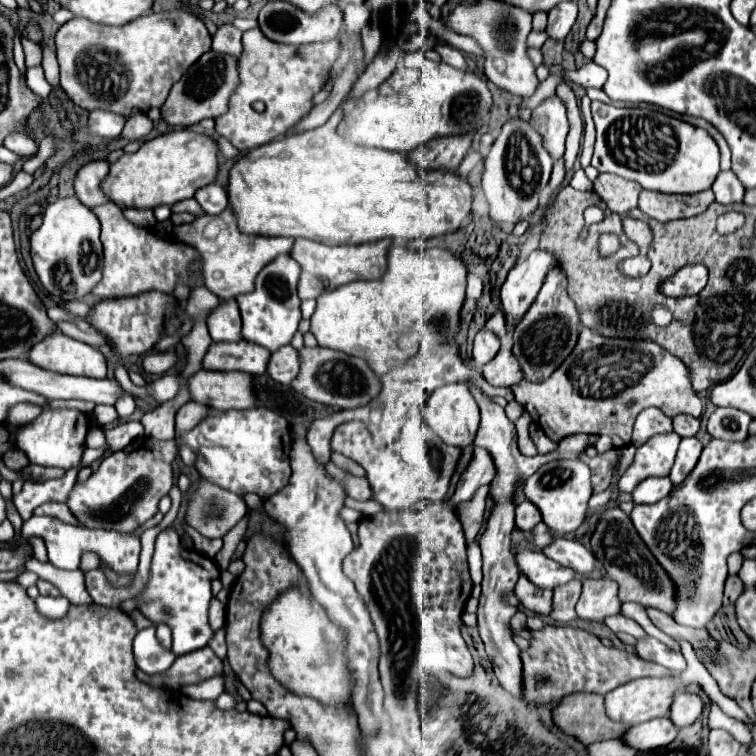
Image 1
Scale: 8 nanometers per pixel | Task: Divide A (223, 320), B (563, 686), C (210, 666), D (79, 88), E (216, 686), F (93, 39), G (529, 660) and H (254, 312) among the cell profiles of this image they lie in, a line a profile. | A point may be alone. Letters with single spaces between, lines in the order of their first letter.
A
B G
C
D F
E
H

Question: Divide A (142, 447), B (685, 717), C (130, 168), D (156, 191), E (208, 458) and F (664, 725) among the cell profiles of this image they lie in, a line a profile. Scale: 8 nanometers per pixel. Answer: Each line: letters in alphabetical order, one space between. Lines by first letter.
A
B
C D
E
F

